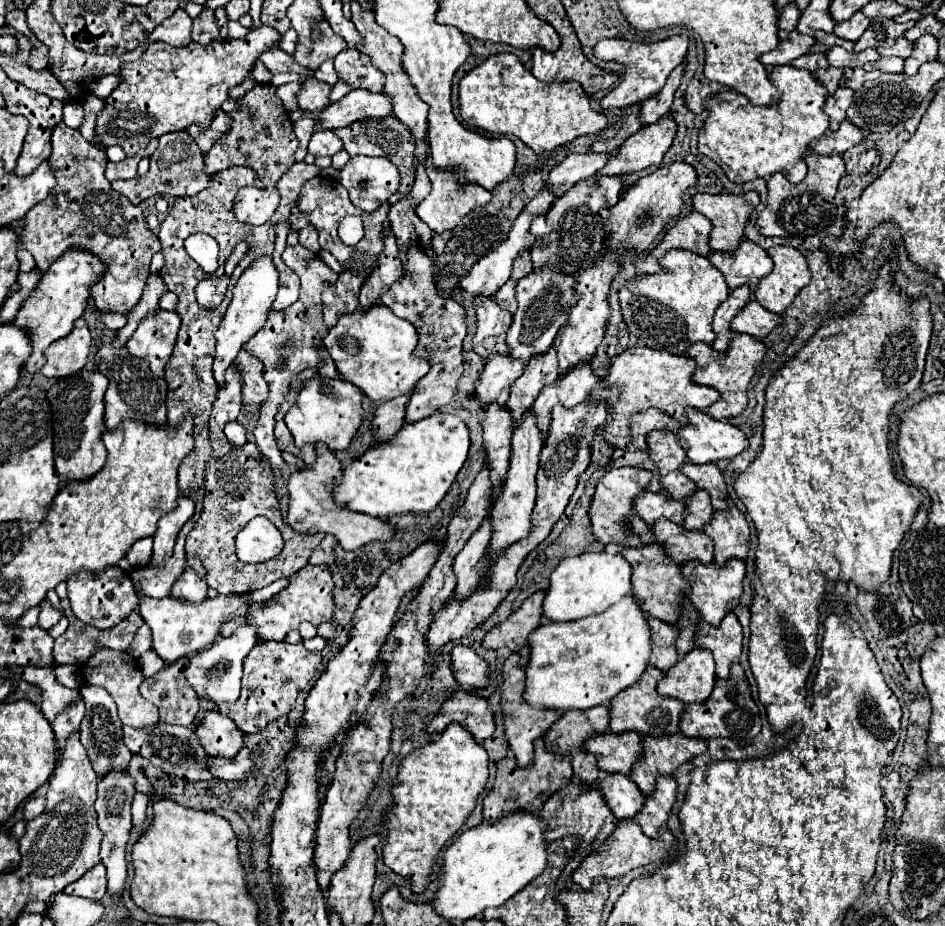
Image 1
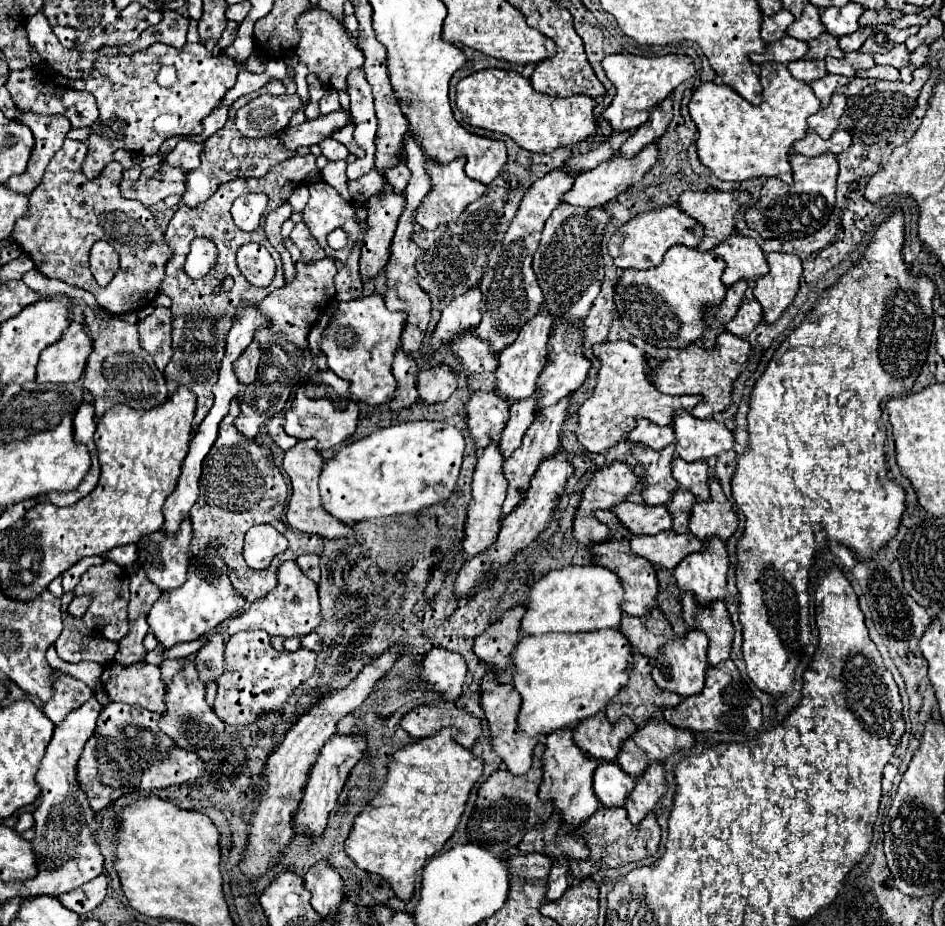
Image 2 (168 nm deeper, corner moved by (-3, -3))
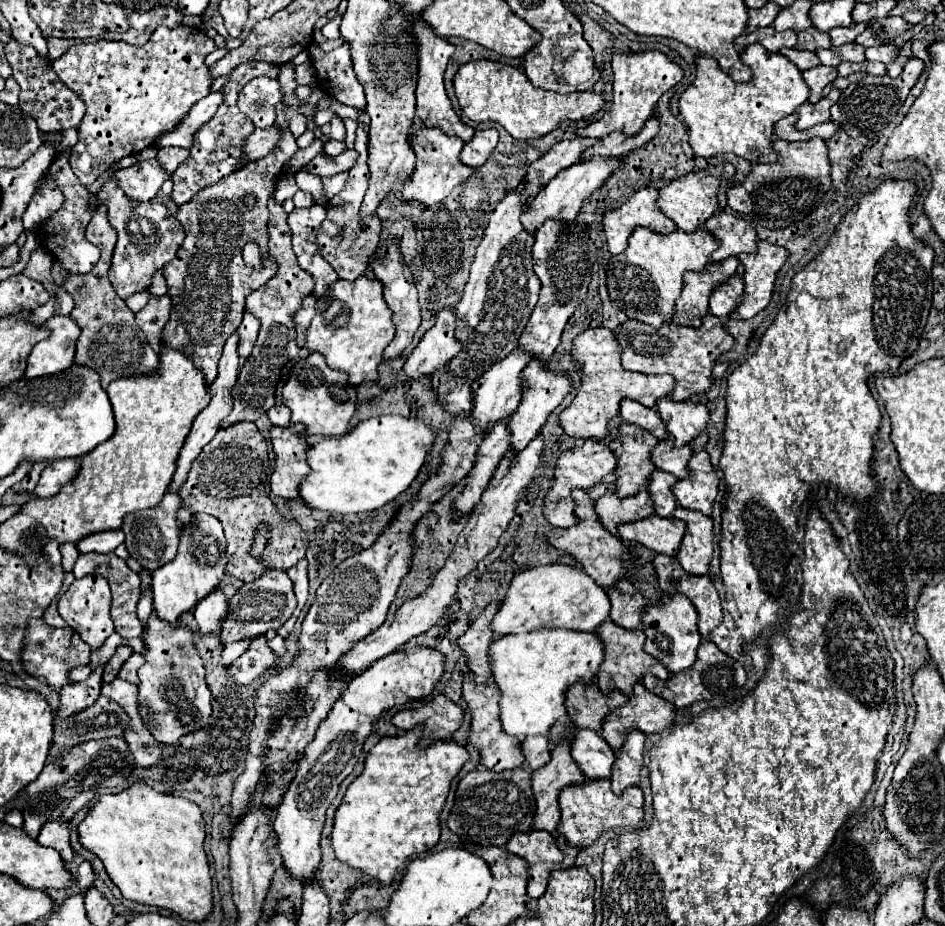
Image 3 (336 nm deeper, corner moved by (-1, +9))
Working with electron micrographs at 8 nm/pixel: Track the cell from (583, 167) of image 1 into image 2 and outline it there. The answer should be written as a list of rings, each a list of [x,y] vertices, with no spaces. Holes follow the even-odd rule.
[[[560,168],[546,174],[544,178],[536,180],[524,194],[520,208],[516,210],[516,216],[514,216],[510,230],[506,232],[502,244],[496,246],[492,250],[492,254],[488,256],[486,272],[478,284],[478,288],[482,292],[482,304],[480,304],[482,322],[478,324],[476,332],[482,340],[490,342],[490,348],[496,356],[508,344],[512,344],[512,340],[516,340],[516,336],[520,334],[520,328],[532,316],[536,316],[536,312],[540,310],[540,304],[544,304],[542,290],[532,272],[532,256],[538,248],[544,222],[548,220],[550,212],[560,204],[562,194],[566,194],[572,188],[572,182],[574,182],[574,176],[562,172]]]

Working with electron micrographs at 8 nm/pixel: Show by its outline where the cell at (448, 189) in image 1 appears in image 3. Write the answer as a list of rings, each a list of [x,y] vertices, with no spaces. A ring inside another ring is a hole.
[[[422,128],[410,134],[410,144],[416,152],[416,166],[410,182],[404,186],[406,202],[420,202],[424,206],[436,206],[446,200],[446,196],[474,172],[470,166],[460,162],[460,152],[464,142],[458,136],[448,136],[438,128]]]

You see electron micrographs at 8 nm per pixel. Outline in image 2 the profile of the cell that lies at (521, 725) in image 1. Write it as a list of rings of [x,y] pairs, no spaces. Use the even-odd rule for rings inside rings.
[[[490,672],[482,678],[480,684],[480,706],[484,710],[484,716],[488,720],[488,728],[490,728],[490,742],[492,742],[492,750],[500,756],[500,760],[504,762],[506,770],[510,770],[512,774],[520,776],[526,774],[532,766],[532,750],[538,744],[540,738],[528,738],[520,728],[518,728],[518,712],[520,712],[520,694],[514,690],[512,684],[498,684],[496,676]]]

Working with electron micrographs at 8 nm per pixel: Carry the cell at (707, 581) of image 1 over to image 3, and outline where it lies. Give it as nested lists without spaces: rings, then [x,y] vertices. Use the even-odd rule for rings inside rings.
[[[682,506],[674,512],[676,518],[682,518],[688,528],[682,538],[680,550],[676,554],[678,562],[686,572],[692,572],[694,576],[702,576],[710,572],[710,562],[714,554],[714,524],[712,518],[696,512],[696,510],[684,510]]]

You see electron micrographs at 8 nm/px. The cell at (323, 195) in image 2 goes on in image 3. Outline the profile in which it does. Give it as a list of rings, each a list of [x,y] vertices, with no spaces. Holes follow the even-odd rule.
[[[296,172],[296,184],[300,190],[308,192],[316,204],[320,204],[320,206],[328,204],[328,198],[324,196],[324,190],[322,190],[320,176],[314,176],[310,172]]]

